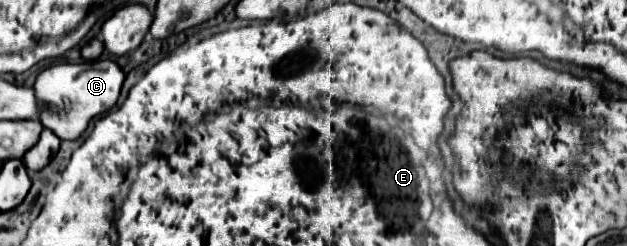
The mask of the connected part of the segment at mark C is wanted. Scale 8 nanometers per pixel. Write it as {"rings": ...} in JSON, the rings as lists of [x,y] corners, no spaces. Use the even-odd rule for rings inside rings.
{"rings":[[[94,60],[84,64],[56,64],[46,68],[36,78],[36,94],[60,108],[60,116],[40,116],[42,124],[56,132],[60,140],[76,140],[90,124],[92,118],[114,108],[124,82],[124,72],[112,60]]]}

